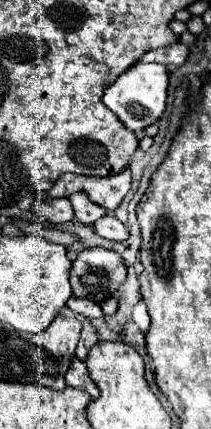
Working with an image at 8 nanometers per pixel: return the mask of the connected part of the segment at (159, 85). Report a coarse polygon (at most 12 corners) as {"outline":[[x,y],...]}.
{"outline":[[136,63],[106,91],[104,105],[144,131],[166,109],[168,67]]}

